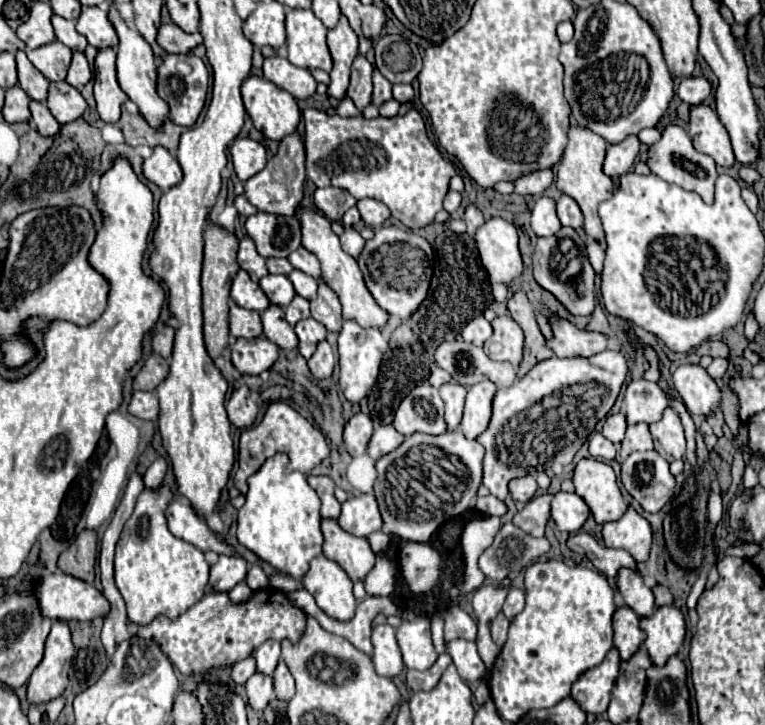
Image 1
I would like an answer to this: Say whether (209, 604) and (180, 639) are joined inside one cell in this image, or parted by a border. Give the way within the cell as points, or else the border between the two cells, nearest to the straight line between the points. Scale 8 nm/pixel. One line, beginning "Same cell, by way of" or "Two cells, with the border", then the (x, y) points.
Same cell, by way of (196, 612)

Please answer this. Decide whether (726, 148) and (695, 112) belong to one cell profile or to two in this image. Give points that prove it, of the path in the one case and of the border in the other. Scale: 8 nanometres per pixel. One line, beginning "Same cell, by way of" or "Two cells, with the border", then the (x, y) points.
Same cell, by way of (702, 112)

